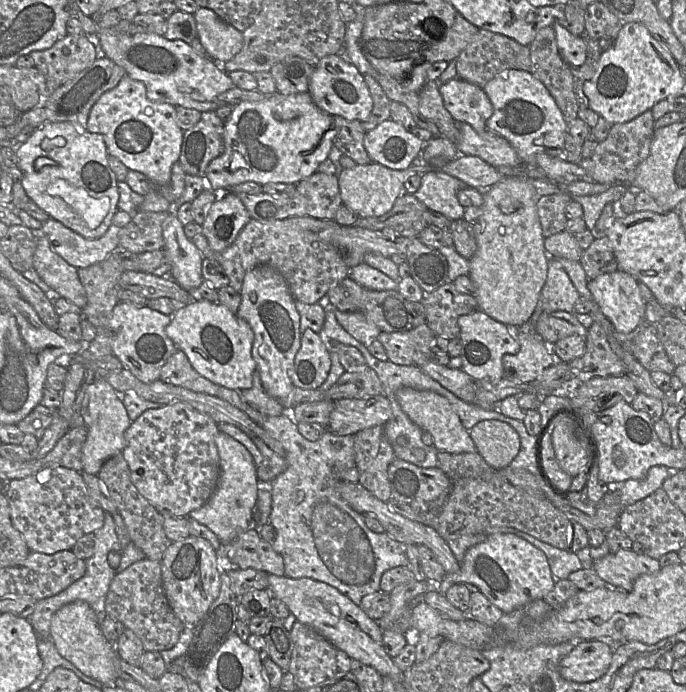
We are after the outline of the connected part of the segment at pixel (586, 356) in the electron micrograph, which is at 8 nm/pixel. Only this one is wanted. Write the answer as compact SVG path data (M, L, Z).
M595 321L587 329L584 354L568 364L574 376L582 383L594 377L626 374L625 366L611 348L605 330Z

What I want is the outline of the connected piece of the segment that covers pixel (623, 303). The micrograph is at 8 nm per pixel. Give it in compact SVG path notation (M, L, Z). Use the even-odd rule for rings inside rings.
M617 270L589 279L588 288L595 303L610 320L616 332L628 334L645 321L646 302L643 300L638 280L626 272Z

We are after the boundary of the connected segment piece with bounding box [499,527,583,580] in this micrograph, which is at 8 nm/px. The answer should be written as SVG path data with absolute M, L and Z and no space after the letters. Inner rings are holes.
M500 528L499 533L512 533L541 549L547 556L551 572L556 580L568 579L572 572L583 569L577 553L564 550L545 543L530 534L515 528Z

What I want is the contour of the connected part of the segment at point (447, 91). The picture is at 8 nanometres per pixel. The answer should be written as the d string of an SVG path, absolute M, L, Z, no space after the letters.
M454 78L440 85L439 90L444 107L457 124L467 123L477 132L487 130L486 122L494 110L483 88Z

